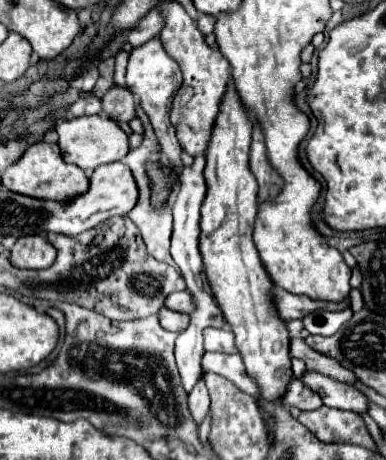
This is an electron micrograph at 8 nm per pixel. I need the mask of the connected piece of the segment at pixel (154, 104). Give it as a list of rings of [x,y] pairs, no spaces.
[[[154,37],[150,39],[148,43],[132,49],[130,53],[130,59],[128,59],[128,71],[126,71],[126,83],[128,83],[128,89],[138,95],[140,99],[140,105],[142,109],[148,113],[150,117],[150,123],[156,131],[156,137],[162,145],[162,153],[166,155],[166,159],[170,161],[168,167],[172,169],[174,175],[180,175],[182,169],[184,169],[184,163],[182,163],[182,149],[176,141],[176,133],[172,129],[172,123],[168,119],[168,107],[170,107],[170,101],[174,99],[174,95],[178,93],[180,85],[182,85],[182,73],[180,73],[180,67],[178,63],[162,49],[162,41],[160,37]]]

